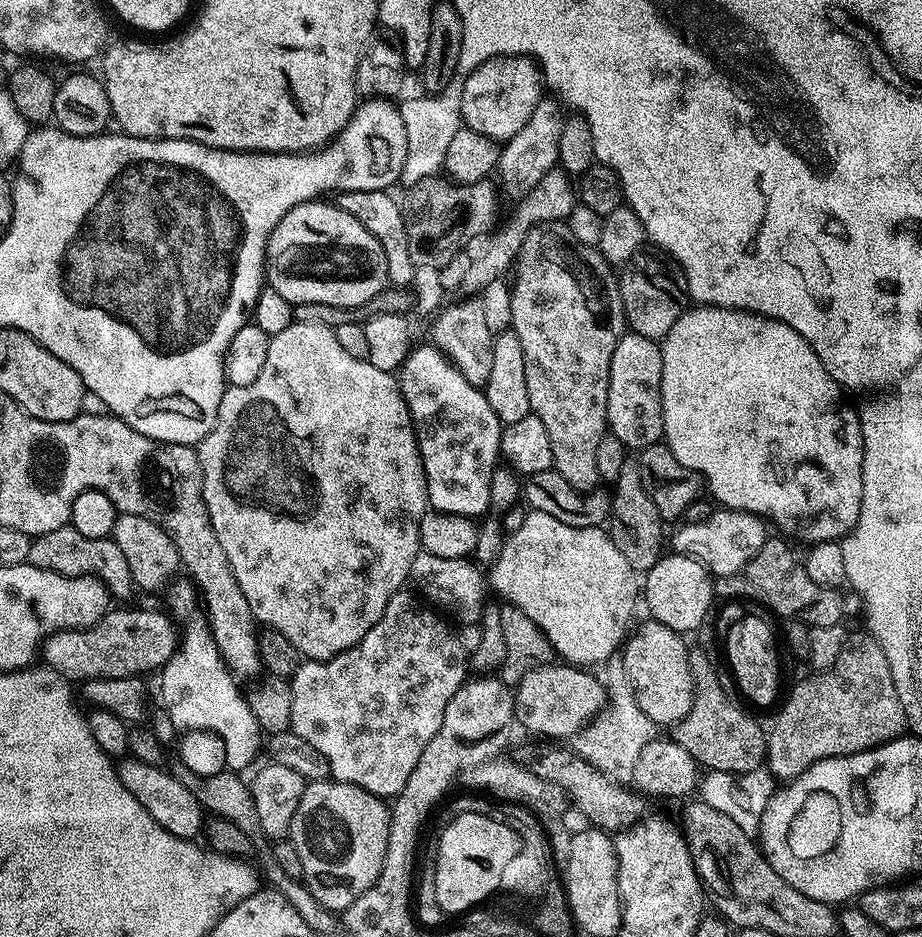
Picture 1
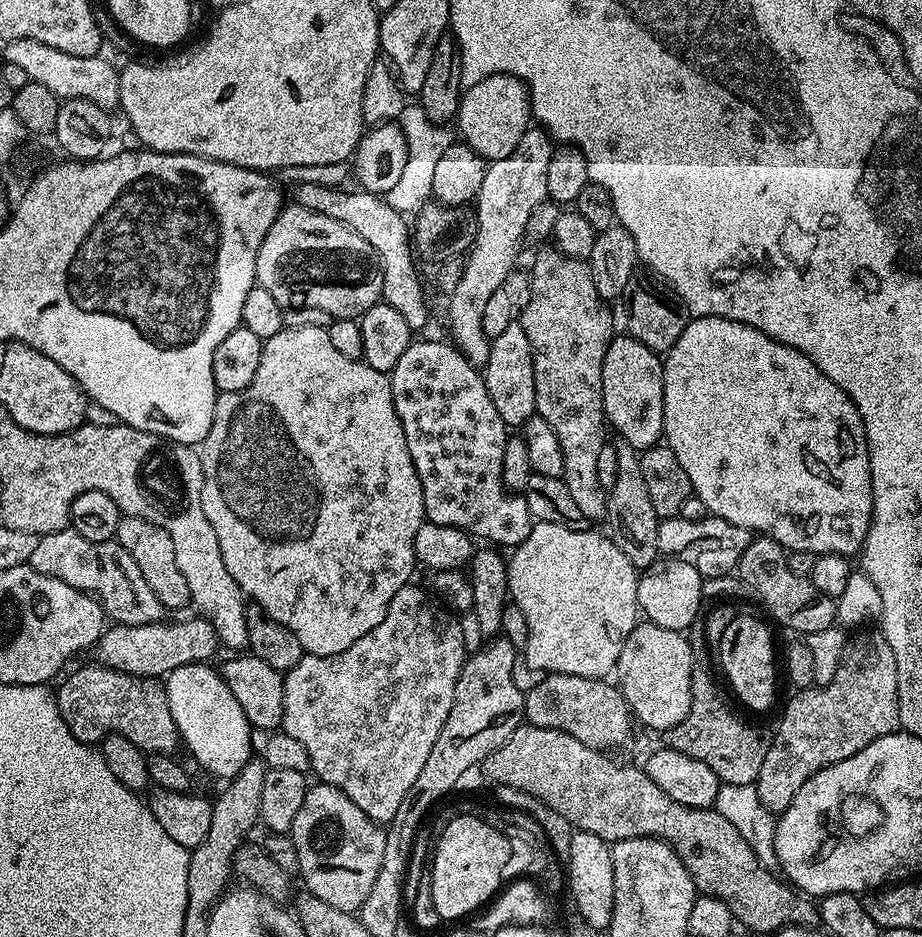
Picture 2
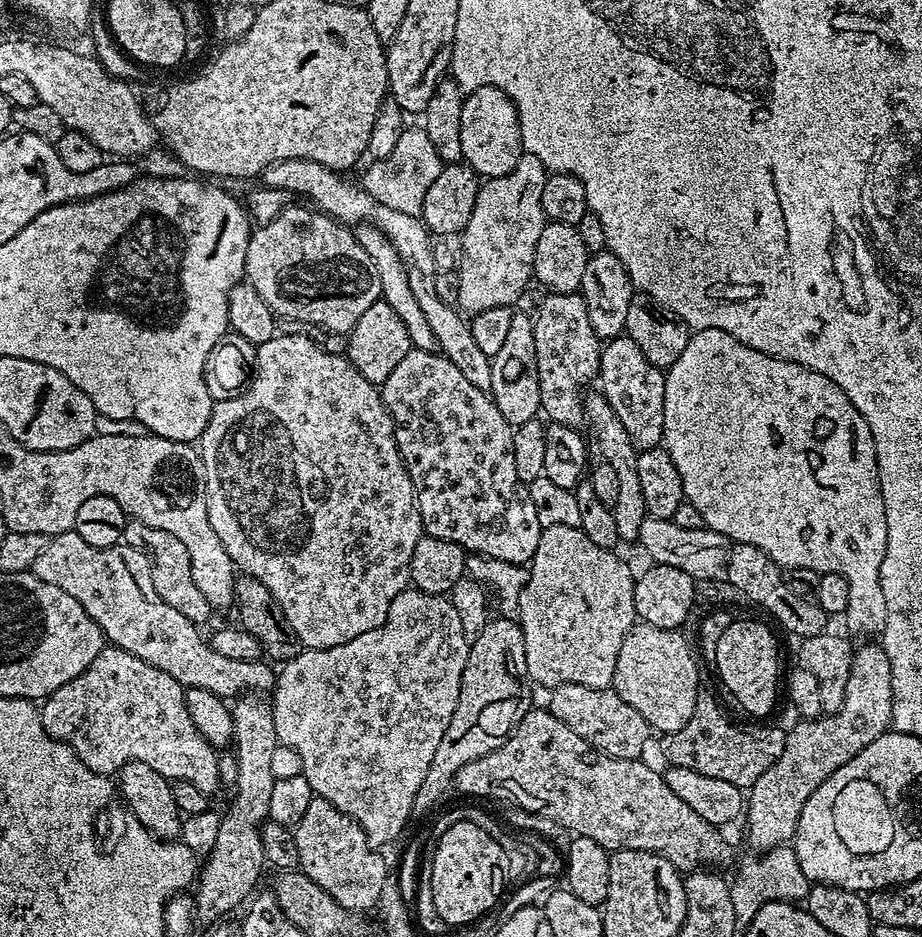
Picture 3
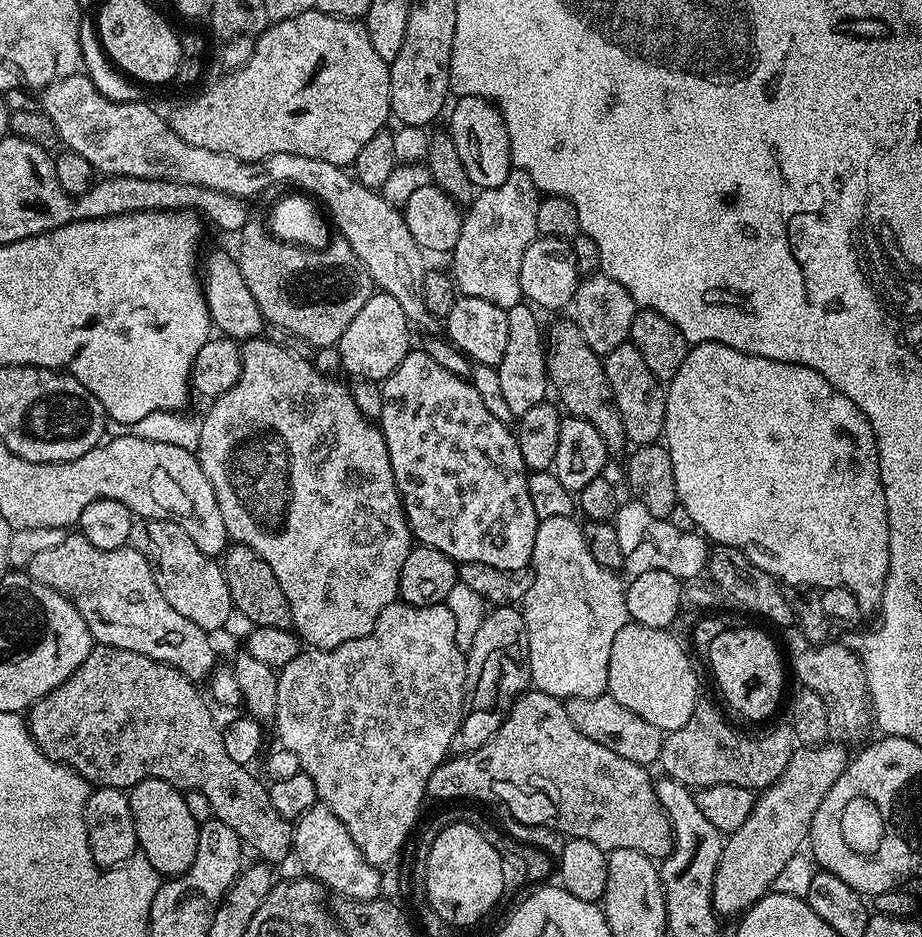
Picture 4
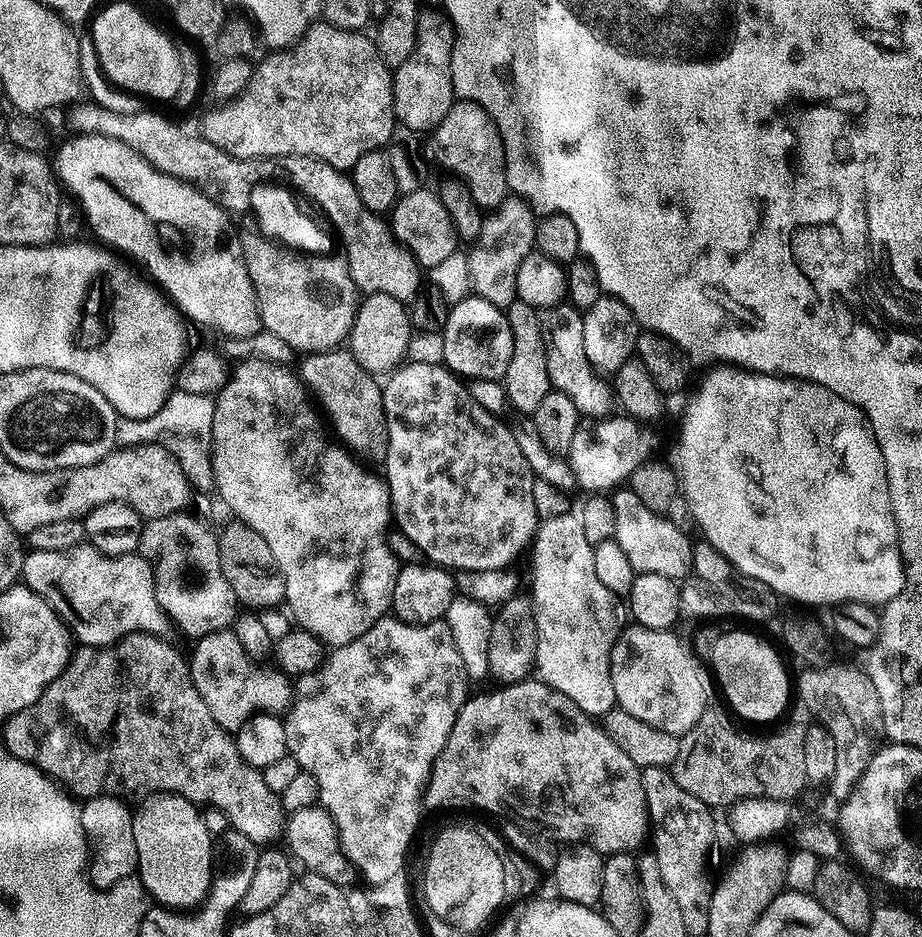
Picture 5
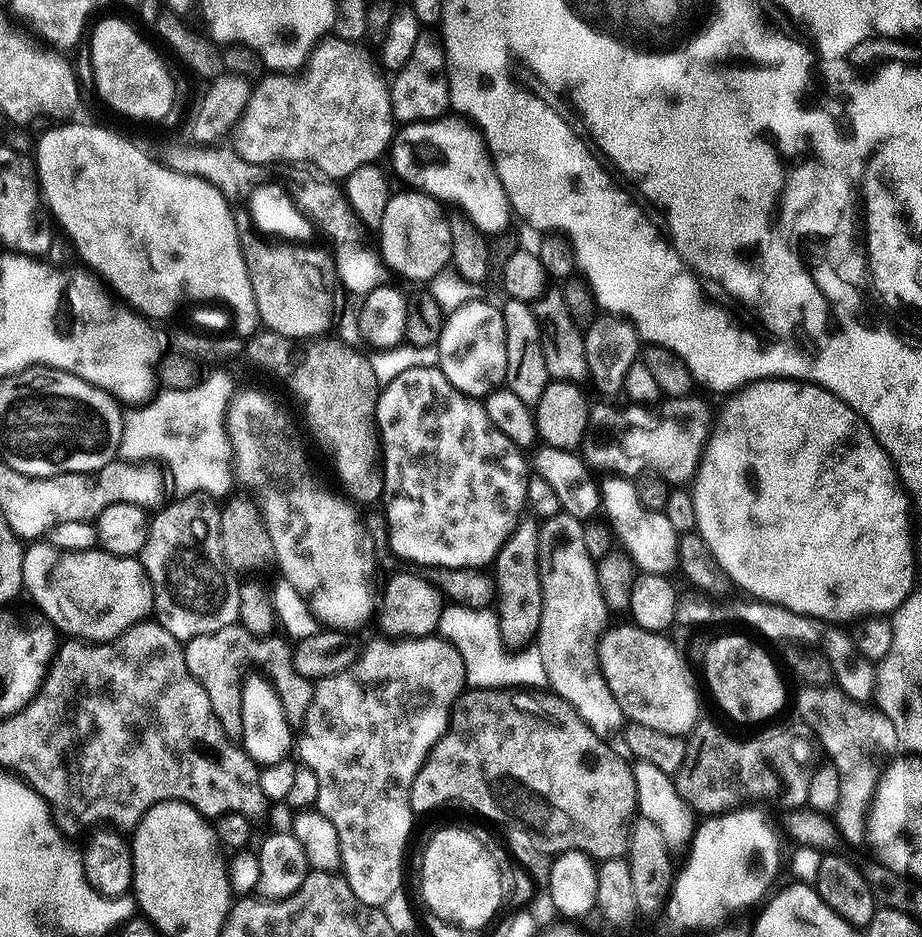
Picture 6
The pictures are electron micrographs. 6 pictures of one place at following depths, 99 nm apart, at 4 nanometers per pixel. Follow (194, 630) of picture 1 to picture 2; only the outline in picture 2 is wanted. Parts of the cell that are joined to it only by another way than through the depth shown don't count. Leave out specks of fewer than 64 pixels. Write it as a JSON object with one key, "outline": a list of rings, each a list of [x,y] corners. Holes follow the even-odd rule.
{"outline":[[[208,662],[178,666],[178,670],[168,673],[163,685],[166,690],[166,702],[170,706],[170,714],[174,714],[174,724],[180,734],[183,747],[186,746],[192,751],[193,758],[206,771],[213,772],[216,776],[224,776],[223,778],[231,778],[238,775],[242,766],[246,766],[248,761],[253,759],[254,729],[249,724],[246,714],[242,714],[242,706],[238,706],[238,698],[230,694],[230,686],[226,686],[223,675],[217,669],[215,672],[212,666]]]}

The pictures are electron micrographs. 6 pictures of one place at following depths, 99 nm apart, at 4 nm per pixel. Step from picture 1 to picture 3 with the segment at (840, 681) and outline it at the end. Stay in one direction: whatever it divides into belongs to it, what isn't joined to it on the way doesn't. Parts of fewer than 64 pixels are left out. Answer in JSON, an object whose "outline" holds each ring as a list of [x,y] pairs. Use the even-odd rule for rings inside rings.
{"outline":[[[864,642],[852,653],[850,662],[850,678],[846,680],[846,698],[842,706],[831,714],[821,714],[815,718],[804,718],[791,729],[787,729],[782,754],[778,754],[778,762],[758,778],[751,788],[746,792],[746,820],[748,816],[748,840],[756,850],[767,850],[777,848],[780,844],[788,844],[792,837],[796,835],[798,818],[802,818],[802,806],[806,806],[806,798],[834,774],[850,758],[862,754],[874,738],[881,736],[883,732],[892,728],[892,675],[890,674],[890,658],[886,658],[886,650],[883,643]]]}

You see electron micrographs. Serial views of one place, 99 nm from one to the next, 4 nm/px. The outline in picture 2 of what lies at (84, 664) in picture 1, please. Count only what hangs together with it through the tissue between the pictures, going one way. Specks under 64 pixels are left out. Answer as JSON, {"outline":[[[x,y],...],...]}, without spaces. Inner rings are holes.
{"outline":[[[203,618],[188,620],[185,624],[157,622],[130,626],[113,623],[105,627],[100,640],[94,645],[95,659],[105,668],[113,668],[131,676],[167,677],[169,672],[178,670],[178,666],[199,664],[211,661],[218,649],[216,631],[210,621]]]}

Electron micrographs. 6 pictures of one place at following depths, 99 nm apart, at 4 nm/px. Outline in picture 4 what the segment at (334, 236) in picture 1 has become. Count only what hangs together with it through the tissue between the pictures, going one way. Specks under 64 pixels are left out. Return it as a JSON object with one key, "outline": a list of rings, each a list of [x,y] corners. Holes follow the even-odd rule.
{"outline":[[[250,218],[244,229],[238,233],[238,240],[240,273],[246,286],[250,286],[250,294],[254,294],[254,302],[265,321],[285,328],[295,339],[297,336],[298,339],[313,344],[313,349],[336,346],[346,326],[350,326],[354,319],[354,314],[358,314],[358,310],[362,310],[362,306],[366,306],[366,302],[372,297],[374,285],[370,274],[358,254],[354,254],[352,247],[343,238],[333,239],[324,249],[312,251],[278,239],[272,235],[269,225],[263,219],[260,221]]]}

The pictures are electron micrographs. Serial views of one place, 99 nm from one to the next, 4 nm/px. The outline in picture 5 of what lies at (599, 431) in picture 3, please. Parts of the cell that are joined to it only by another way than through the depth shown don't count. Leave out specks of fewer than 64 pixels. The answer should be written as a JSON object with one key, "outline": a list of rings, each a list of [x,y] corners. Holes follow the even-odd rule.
{"outline":[[[567,302],[539,309],[542,326],[542,362],[546,362],[546,378],[555,391],[566,394],[584,418],[607,418],[614,412],[613,385],[591,364],[583,345],[581,309]]]}

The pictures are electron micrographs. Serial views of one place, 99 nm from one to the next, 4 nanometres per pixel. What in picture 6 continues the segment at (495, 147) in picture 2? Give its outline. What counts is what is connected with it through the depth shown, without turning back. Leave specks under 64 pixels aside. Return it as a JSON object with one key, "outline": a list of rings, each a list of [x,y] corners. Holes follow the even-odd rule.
{"outline":[[[445,114],[438,120],[419,120],[413,124],[403,125],[403,127],[401,127],[399,131],[397,131],[392,137],[392,143],[390,145],[390,157],[391,156],[393,168],[391,168],[391,171],[394,173],[394,176],[394,171],[396,171],[397,178],[400,179],[402,183],[404,183],[401,185],[407,186],[409,189],[418,192],[424,192],[427,196],[433,196],[436,200],[447,202],[449,205],[452,203],[452,206],[455,206],[457,209],[459,209],[459,211],[463,212],[464,215],[468,216],[470,218],[470,222],[474,222],[474,226],[478,226],[478,230],[483,232],[485,236],[489,238],[495,237],[495,232],[502,231],[503,228],[511,222],[511,220],[514,220],[512,204],[506,198],[506,190],[502,190],[502,178],[498,178],[498,170],[494,166],[492,155],[488,152],[488,147],[484,141],[484,135],[480,133],[479,128],[477,128],[471,120],[459,114]]]}

